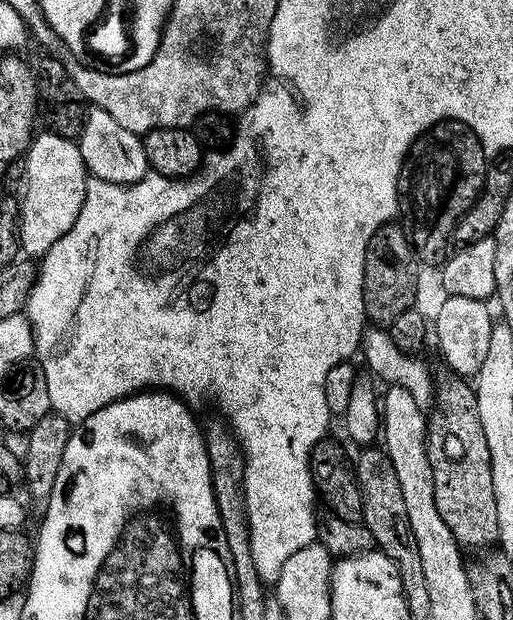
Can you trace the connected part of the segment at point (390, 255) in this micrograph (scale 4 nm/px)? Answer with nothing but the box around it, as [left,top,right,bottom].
[364,225,417,324]

